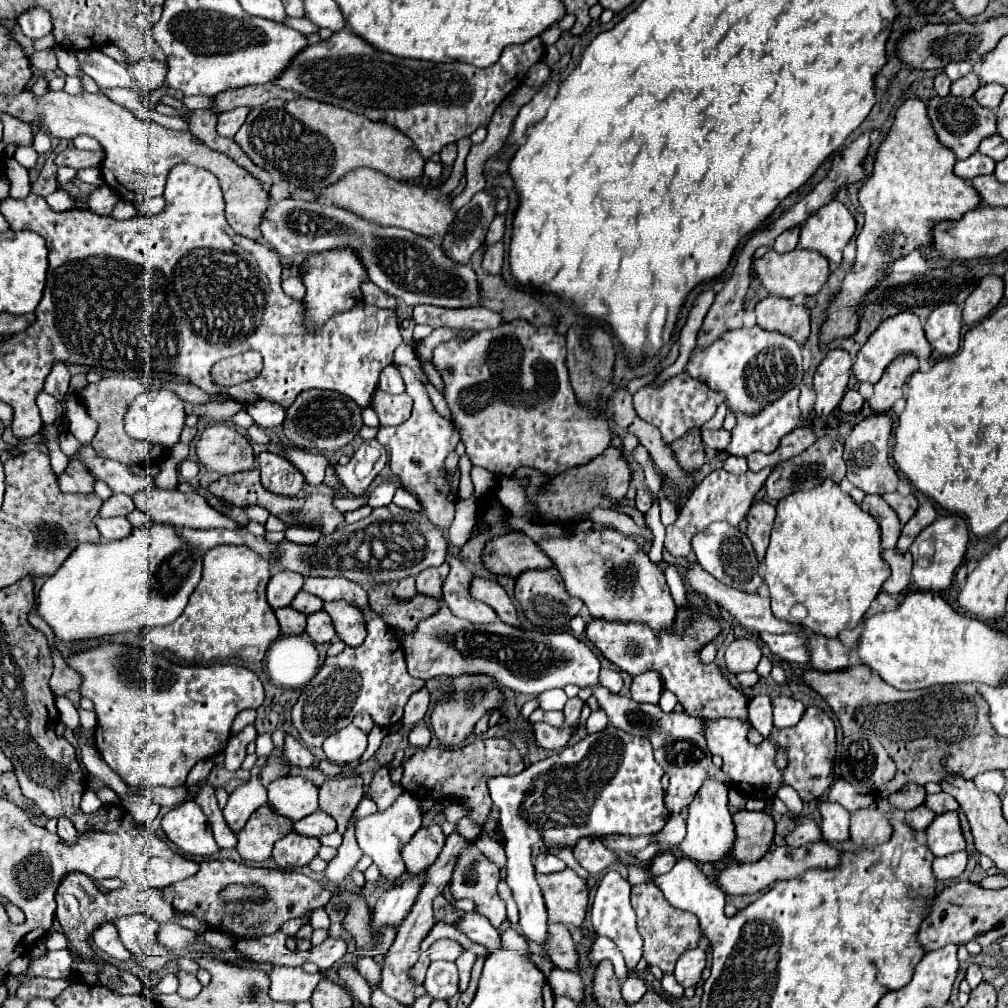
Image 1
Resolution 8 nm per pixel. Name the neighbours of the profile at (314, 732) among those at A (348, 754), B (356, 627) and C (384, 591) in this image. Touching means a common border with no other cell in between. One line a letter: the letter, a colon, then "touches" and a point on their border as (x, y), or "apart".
A: touches (335, 732)
B: touches (362, 641)
C: touches (385, 622)

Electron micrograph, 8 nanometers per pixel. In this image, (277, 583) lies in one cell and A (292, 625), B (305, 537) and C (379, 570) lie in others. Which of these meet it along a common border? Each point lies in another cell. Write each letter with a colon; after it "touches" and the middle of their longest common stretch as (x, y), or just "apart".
A: touches (282, 607)
B: apart
C: touches (291, 570)

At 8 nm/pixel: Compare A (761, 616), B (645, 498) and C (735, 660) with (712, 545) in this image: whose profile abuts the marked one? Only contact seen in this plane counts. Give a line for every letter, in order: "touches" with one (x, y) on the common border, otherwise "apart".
A: touches (720, 580)
B: apart
C: apart

